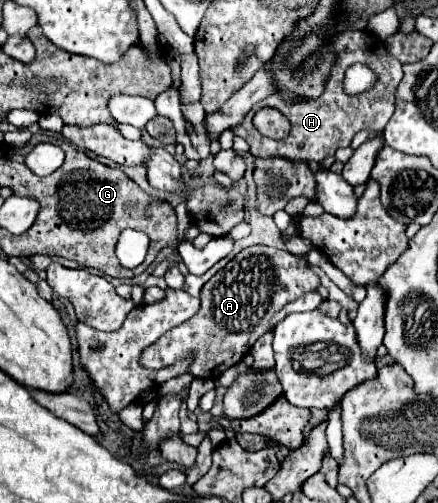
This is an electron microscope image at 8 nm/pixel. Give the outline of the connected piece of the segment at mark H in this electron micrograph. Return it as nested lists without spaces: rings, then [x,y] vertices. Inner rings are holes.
[[[345,30],[341,34],[335,36],[333,40],[333,50],[337,50],[337,64],[331,70],[329,82],[325,86],[325,92],[321,94],[321,98],[317,100],[299,100],[295,104],[285,104],[279,96],[273,98],[265,98],[263,102],[259,102],[257,106],[253,106],[253,110],[245,116],[245,120],[233,128],[233,132],[241,138],[245,138],[251,146],[251,154],[255,158],[289,158],[291,162],[321,162],[327,156],[333,156],[337,148],[349,146],[353,136],[359,130],[371,128],[371,130],[383,130],[385,124],[389,122],[393,110],[395,110],[395,90],[401,82],[403,70],[401,70],[401,62],[397,58],[393,58],[385,44],[381,44],[373,34],[369,34],[367,30]],[[349,64],[367,64],[371,70],[375,70],[379,74],[379,80],[375,84],[373,90],[359,94],[359,96],[347,96],[341,88],[343,84],[343,76],[345,70],[349,68]],[[271,106],[277,108],[289,122],[291,122],[291,132],[287,138],[283,140],[271,140],[261,136],[255,126],[253,126],[253,116],[257,110]]]

